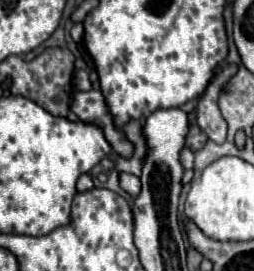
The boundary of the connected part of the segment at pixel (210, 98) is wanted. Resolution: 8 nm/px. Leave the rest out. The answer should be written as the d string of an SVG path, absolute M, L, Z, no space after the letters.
M235 64L223 66L215 74L215 78L209 82L205 94L199 98L199 104L197 104L197 124L207 134L207 138L217 144L223 144L227 136L227 124L223 122L223 116L219 114L217 100L225 84L233 78L233 74L235 74Z

